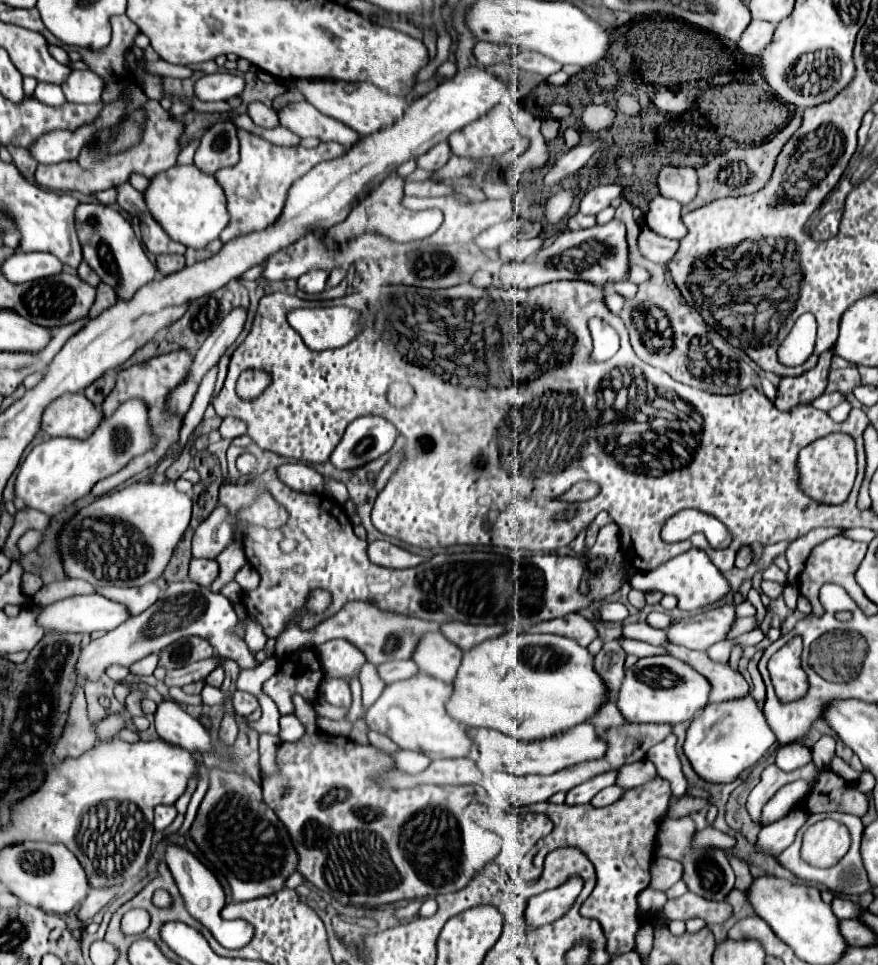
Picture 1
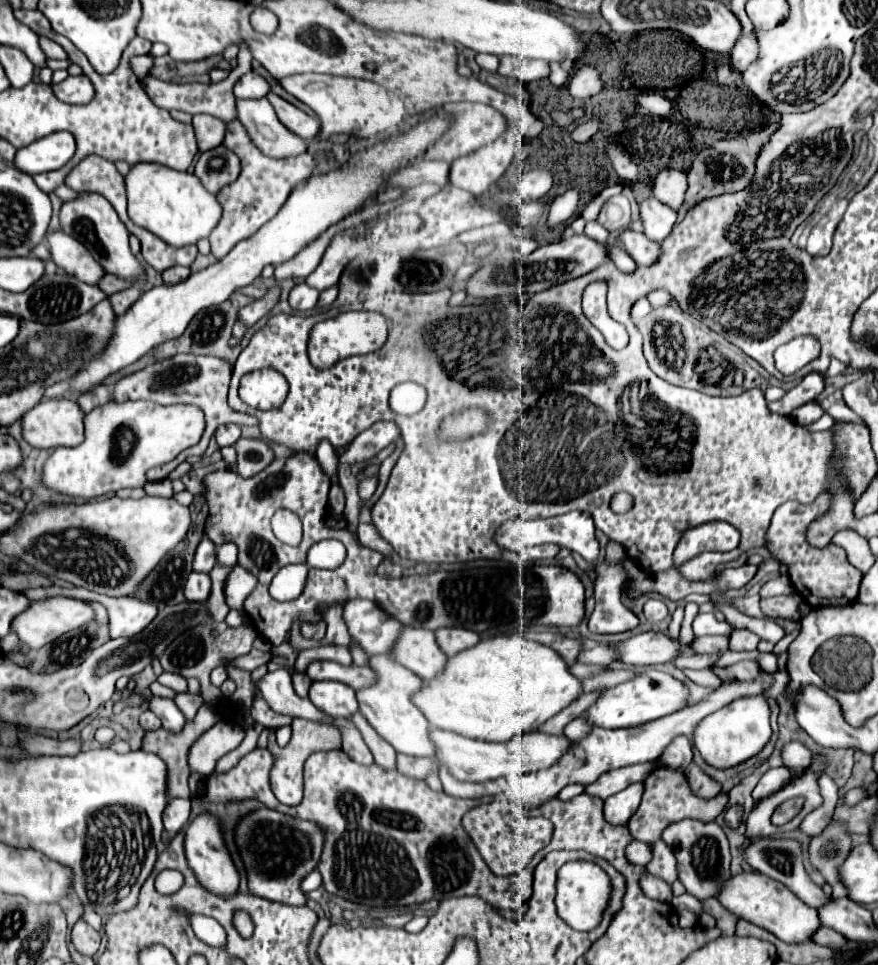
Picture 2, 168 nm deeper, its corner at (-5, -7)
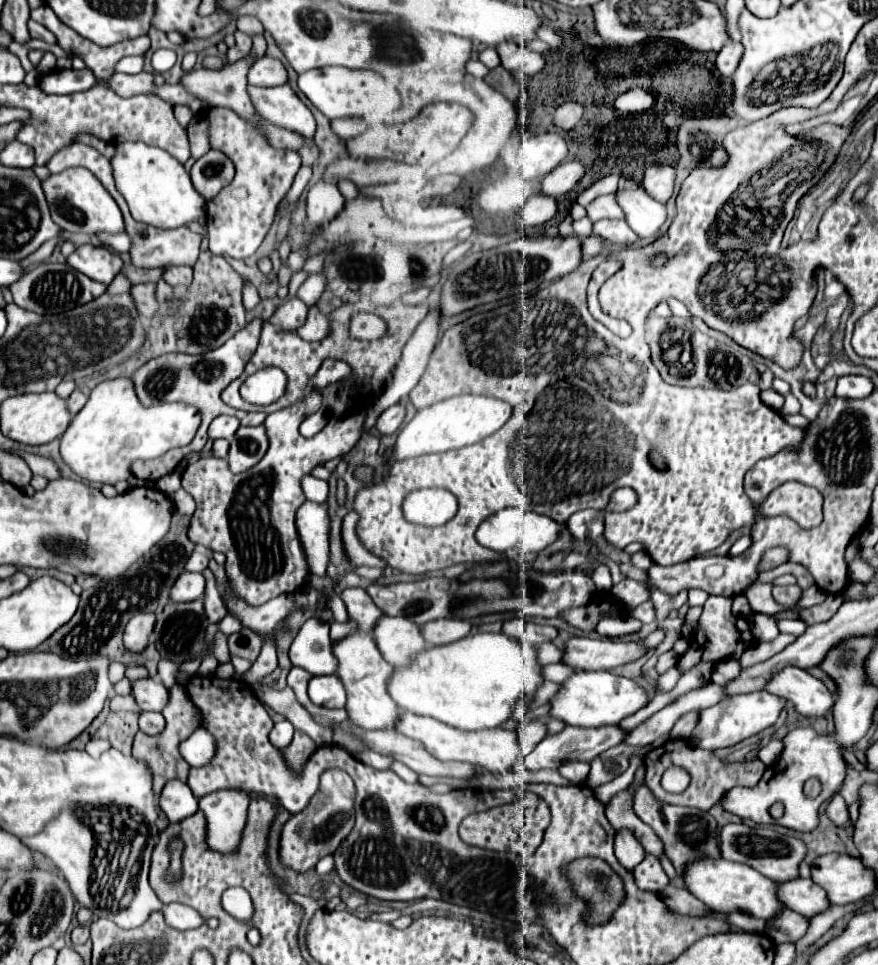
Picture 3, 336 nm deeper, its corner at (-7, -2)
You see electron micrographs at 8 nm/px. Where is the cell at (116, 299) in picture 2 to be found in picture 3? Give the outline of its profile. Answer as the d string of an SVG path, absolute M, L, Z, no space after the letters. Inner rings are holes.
M143 283L143 285L133 285L131 287L131 299L137 305L137 311L141 317L151 319L155 315L155 283Z

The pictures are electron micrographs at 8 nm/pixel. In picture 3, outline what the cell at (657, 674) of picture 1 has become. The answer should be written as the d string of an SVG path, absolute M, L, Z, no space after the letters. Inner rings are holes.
M581 671L569 677L561 691L551 699L549 715L565 721L567 725L579 727L603 727L603 725L619 725L629 715L637 713L649 703L649 693L637 681L613 675L609 671Z

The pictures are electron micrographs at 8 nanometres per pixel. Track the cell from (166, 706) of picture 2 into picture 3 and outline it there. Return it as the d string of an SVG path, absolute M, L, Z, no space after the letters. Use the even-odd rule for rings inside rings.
M139 679L133 683L133 697L141 711L163 711L169 703L169 691L159 679Z

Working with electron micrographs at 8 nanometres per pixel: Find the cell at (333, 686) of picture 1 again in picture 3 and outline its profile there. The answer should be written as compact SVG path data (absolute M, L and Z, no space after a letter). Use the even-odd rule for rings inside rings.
M325 675L325 677L313 677L309 681L309 699L327 709L341 709L347 701L347 691L337 675Z

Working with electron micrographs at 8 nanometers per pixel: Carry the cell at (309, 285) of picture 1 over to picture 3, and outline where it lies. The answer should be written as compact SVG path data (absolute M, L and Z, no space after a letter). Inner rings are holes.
M291 297L283 307L275 311L275 315L269 319L275 325L281 325L281 329L299 329L307 321L309 307L299 297Z

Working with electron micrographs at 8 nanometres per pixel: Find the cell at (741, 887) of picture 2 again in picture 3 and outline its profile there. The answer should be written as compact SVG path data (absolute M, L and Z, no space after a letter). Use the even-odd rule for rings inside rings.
M727 859L695 861L695 865L691 865L691 869L687 869L683 879L687 883L687 889L713 911L725 911L725 913L743 911L747 915L767 921L767 919L779 917L781 911L787 909L787 905L783 901L779 901L777 887L775 887L777 883L771 881L769 877L763 877L759 871L751 869L749 865L739 865L739 863L727 861Z

